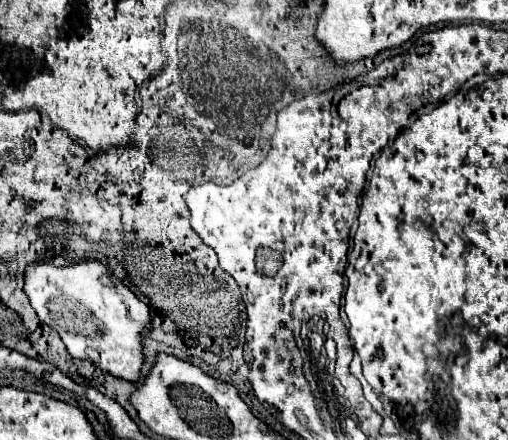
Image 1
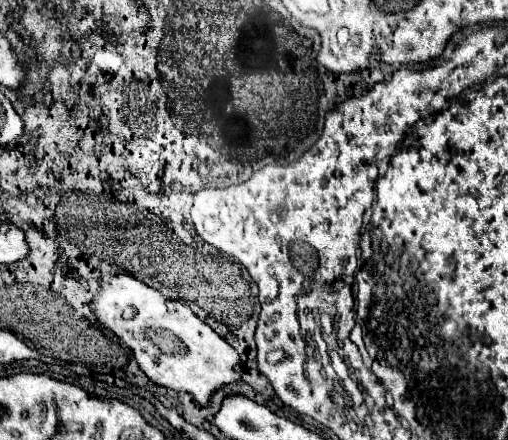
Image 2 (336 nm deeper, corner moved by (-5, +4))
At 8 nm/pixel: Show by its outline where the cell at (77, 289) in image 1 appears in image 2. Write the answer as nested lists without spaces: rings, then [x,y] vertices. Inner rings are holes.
[[[119,274],[113,276],[113,282],[103,282],[99,280],[99,292],[93,298],[93,302],[89,304],[91,312],[95,314],[95,320],[107,328],[115,338],[119,338],[119,342],[129,348],[139,364],[139,368],[145,372],[145,376],[157,384],[157,386],[165,386],[171,390],[181,390],[181,392],[189,392],[193,394],[193,398],[201,404],[207,406],[209,396],[223,388],[225,384],[231,384],[237,380],[237,372],[235,372],[235,364],[239,362],[237,352],[215,332],[211,330],[205,322],[201,322],[187,304],[179,302],[179,300],[171,300],[165,298],[159,290],[139,282],[137,278],[129,276],[129,274]]]

